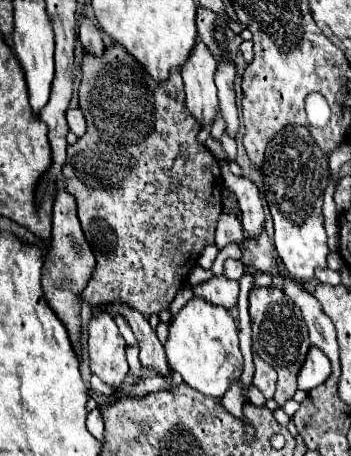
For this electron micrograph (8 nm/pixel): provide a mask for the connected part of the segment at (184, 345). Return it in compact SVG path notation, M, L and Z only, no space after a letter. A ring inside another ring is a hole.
M192 298L172 320L168 342L164 344L166 358L172 370L180 372L182 380L212 398L222 398L226 390L238 382L244 362L238 346L238 328L222 306L208 304L200 298Z

